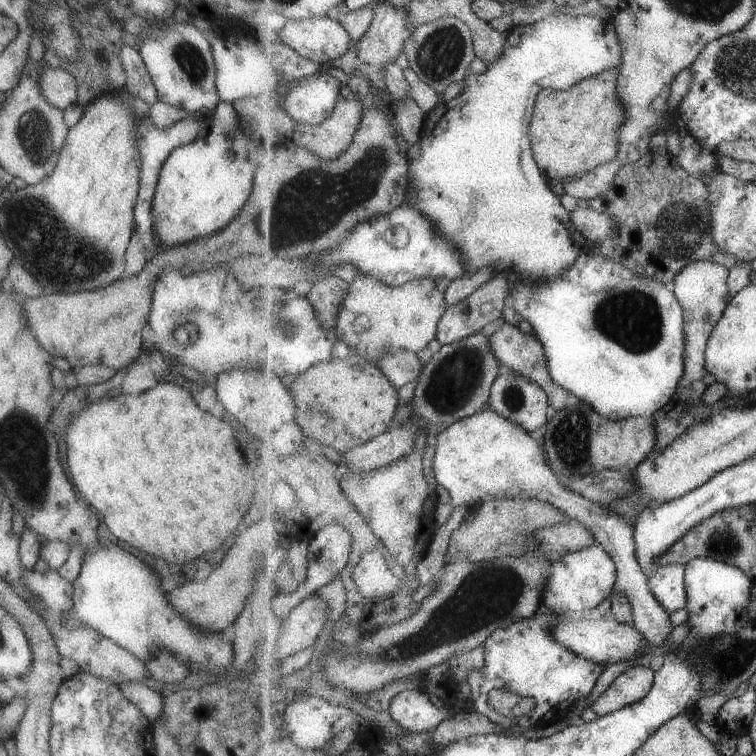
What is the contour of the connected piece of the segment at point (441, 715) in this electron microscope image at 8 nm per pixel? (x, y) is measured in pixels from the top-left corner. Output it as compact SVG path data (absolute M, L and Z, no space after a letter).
M410 687L394 698L391 706L391 716L408 731L413 733L435 731L442 722L458 711L441 709L432 702L427 691Z

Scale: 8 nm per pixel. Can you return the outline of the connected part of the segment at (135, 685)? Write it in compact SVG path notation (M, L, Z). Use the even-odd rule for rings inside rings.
M124 682L118 684L124 696L140 708L140 712L150 720L156 722L163 714L163 696L152 690L142 682Z

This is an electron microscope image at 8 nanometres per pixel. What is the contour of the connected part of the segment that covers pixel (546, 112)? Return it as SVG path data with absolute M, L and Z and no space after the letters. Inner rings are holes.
M613 68L570 90L545 87L540 92L531 136L536 160L550 180L566 183L618 158L618 134L628 120L628 108L619 93L620 75L621 68Z

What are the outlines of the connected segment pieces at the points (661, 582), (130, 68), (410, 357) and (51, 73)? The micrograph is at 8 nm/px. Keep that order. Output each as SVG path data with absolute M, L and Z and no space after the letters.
M667 564L652 573L650 590L668 612L674 613L688 604L687 565Z
M124 45L120 48L120 60L126 74L125 88L132 96L142 97L146 102L154 104L158 98L158 90L136 48Z
M414 351L386 352L378 364L398 388L413 381L418 383L425 369L418 352Z
M44 60L41 67L38 88L40 94L48 100L52 106L65 111L70 105L77 103L77 82L71 74L64 69L49 67Z

